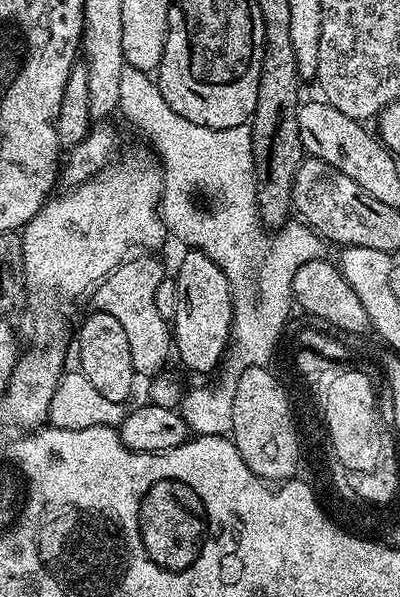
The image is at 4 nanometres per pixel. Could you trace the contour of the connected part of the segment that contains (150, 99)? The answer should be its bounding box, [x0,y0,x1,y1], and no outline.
[119,65,325,376]

